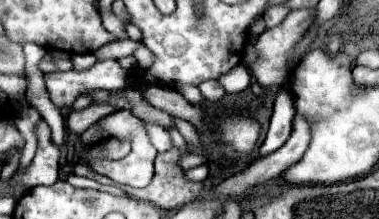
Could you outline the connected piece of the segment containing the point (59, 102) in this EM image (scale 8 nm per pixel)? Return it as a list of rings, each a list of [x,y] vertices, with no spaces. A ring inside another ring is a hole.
[[[114,59],[96,61],[90,69],[84,71],[54,71],[46,73],[46,89],[50,101],[60,111],[70,111],[72,103],[86,93],[96,89],[124,89],[130,87],[130,75]]]

